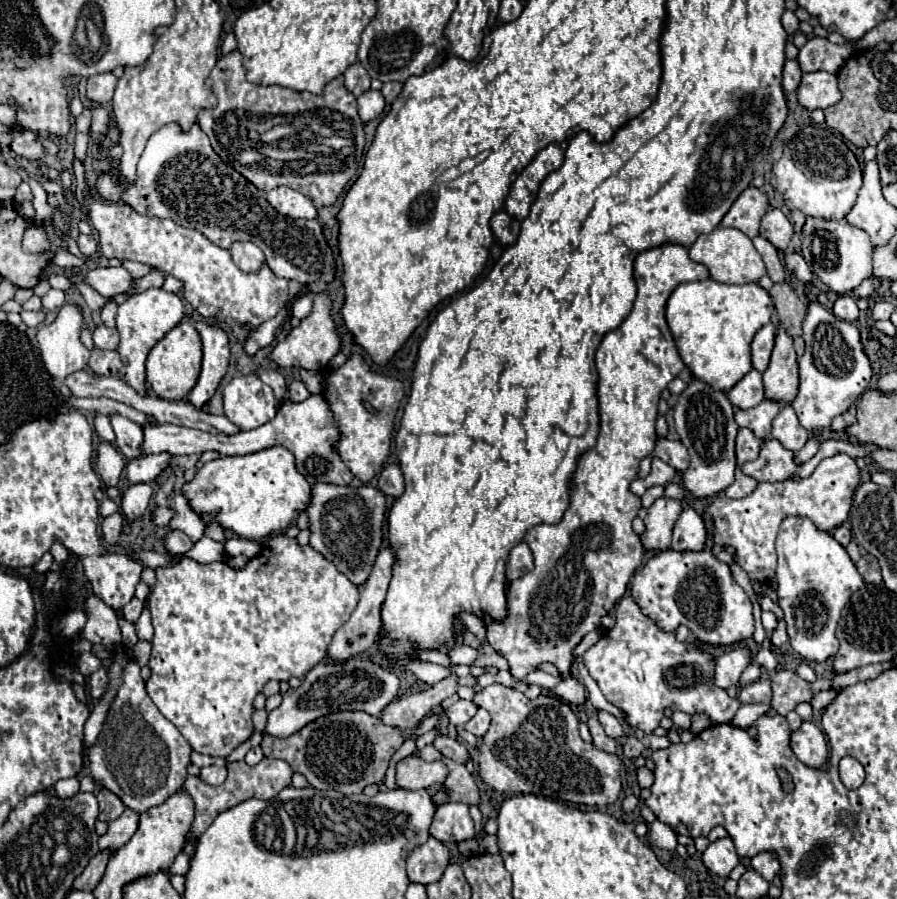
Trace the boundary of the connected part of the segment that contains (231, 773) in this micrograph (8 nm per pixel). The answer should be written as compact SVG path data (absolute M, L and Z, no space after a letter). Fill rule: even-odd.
M262 759L258 765L254 767L248 767L244 761L236 761L236 763L228 763L228 777L224 781L224 785L220 787L212 787L212 785L204 785L198 777L190 775L188 781L184 781L182 789L186 793L192 795L194 803L196 803L196 819L192 823L192 829L190 829L190 835L196 839L214 819L218 813L246 801L246 799L270 799L274 795L280 793L280 789L288 787L290 785L290 777L292 777L292 767L288 767L286 761L280 761L280 759Z

